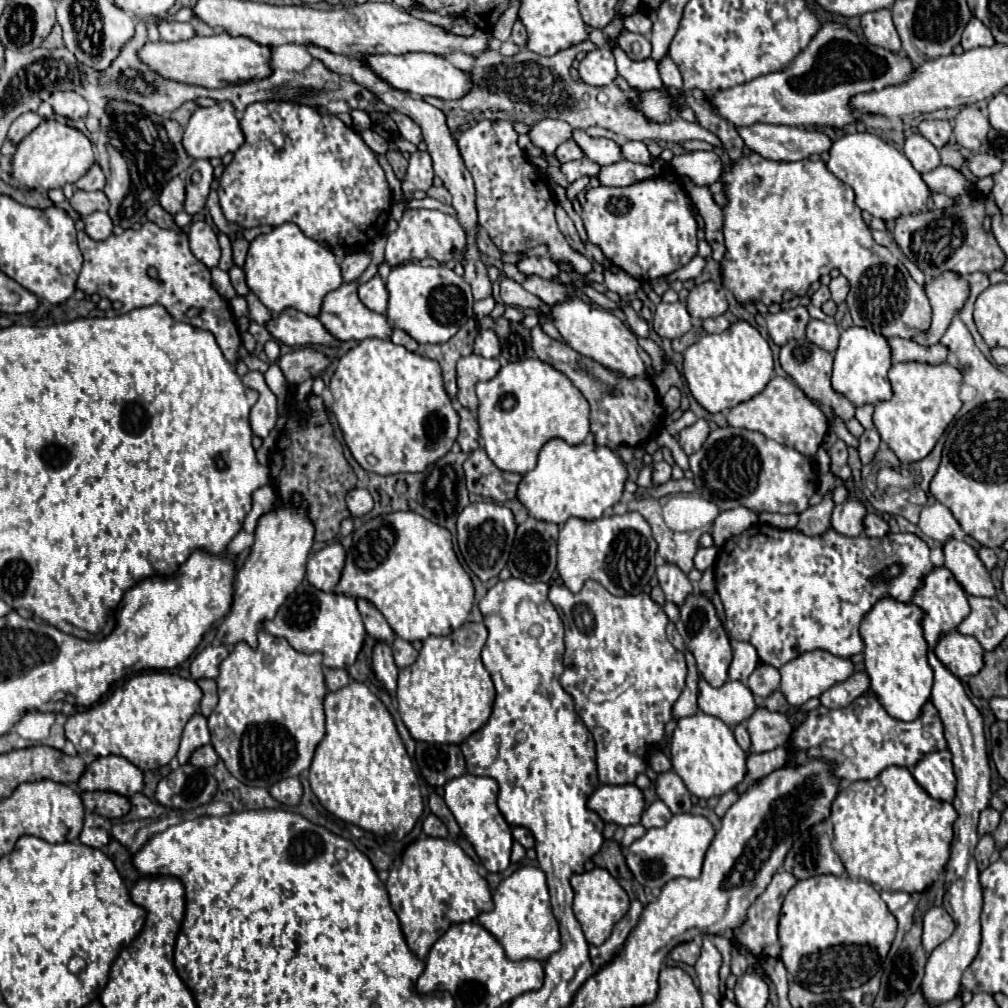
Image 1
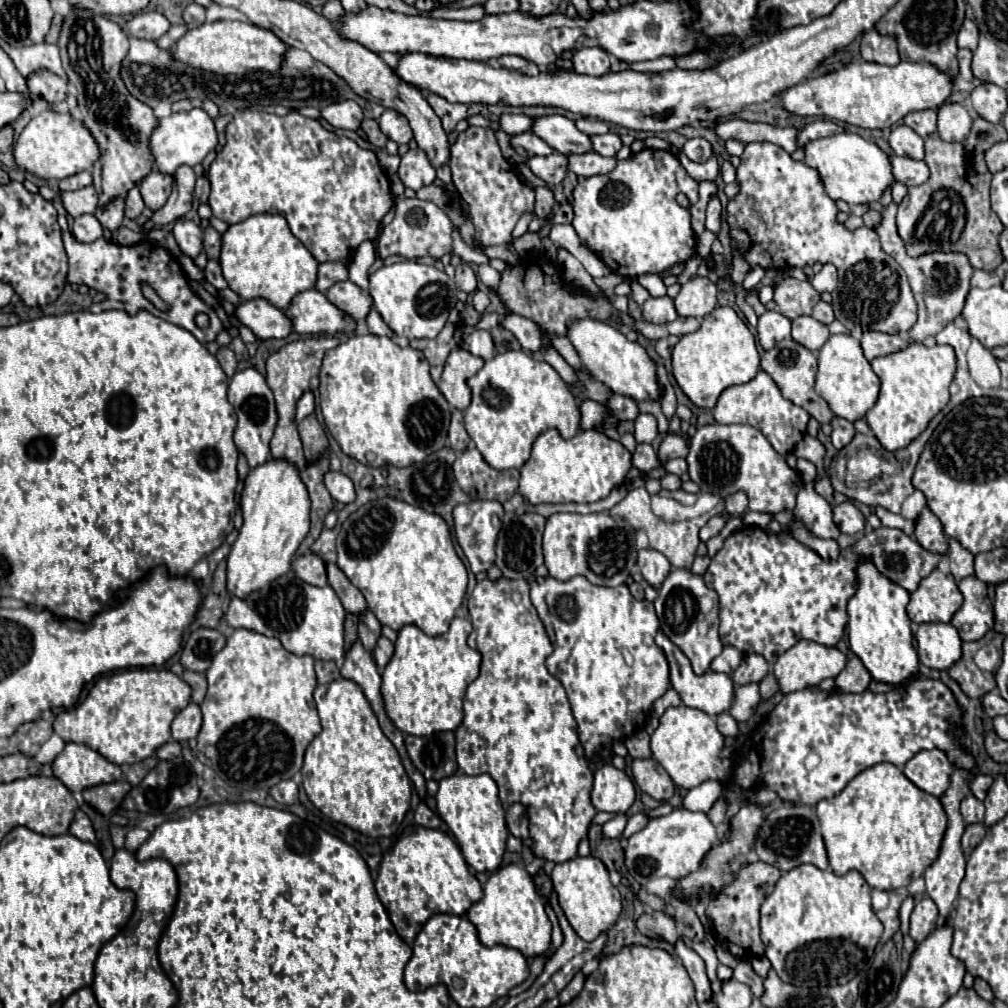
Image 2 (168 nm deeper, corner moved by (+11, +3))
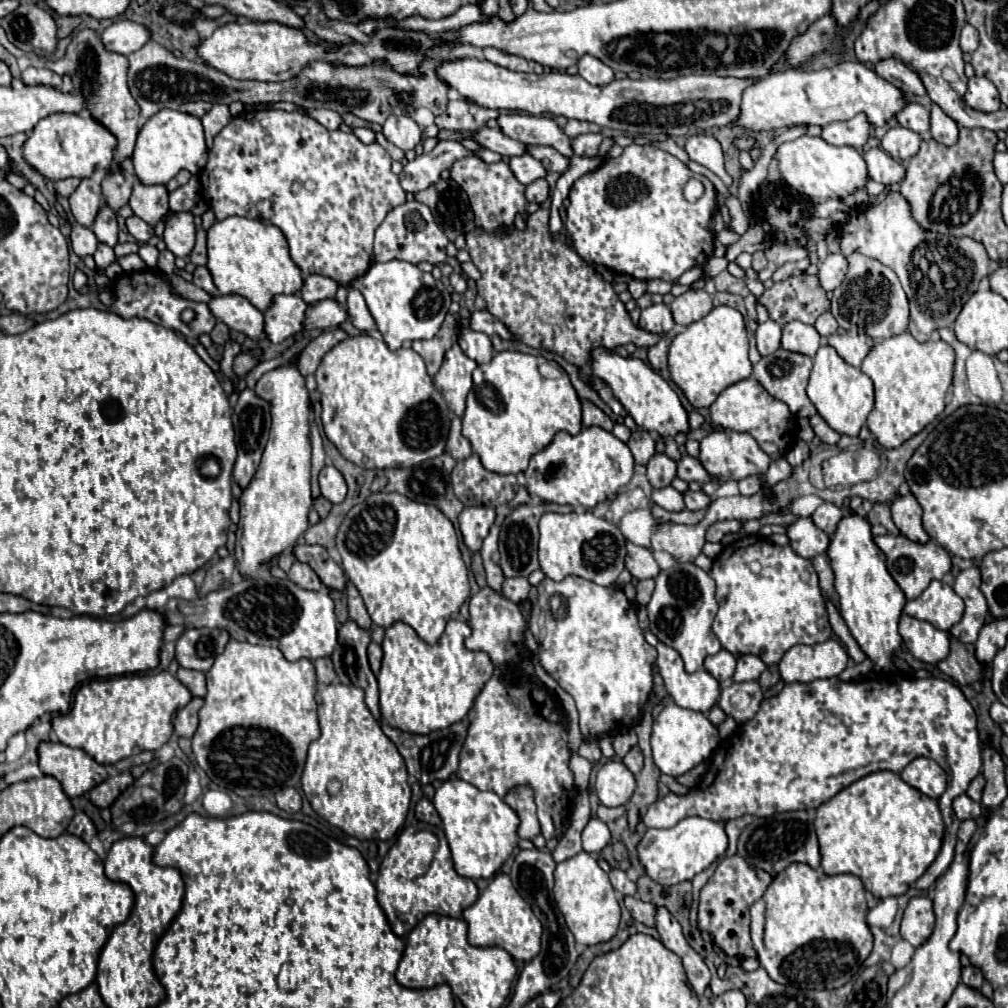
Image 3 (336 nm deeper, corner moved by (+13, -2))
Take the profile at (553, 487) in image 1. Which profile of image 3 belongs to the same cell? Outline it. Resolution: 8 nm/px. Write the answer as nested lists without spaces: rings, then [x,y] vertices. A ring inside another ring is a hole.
[[[591,426],[583,428],[579,434],[571,436],[567,432],[557,432],[549,446],[537,452],[525,474],[525,488],[531,496],[539,496],[543,502],[553,504],[569,504],[573,508],[593,508],[609,496],[617,494],[617,490],[629,484],[633,476],[633,454],[619,438],[611,432]]]

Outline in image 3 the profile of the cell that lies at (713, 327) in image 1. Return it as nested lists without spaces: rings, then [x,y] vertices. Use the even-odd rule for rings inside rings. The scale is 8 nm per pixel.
[[[539,208],[527,218],[527,230],[523,232],[513,228],[509,234],[495,236],[475,228],[467,234],[467,252],[481,272],[477,290],[485,298],[487,310],[501,320],[517,340],[531,348],[557,352],[579,368],[587,366],[587,350],[591,350],[591,346],[607,346],[609,350],[629,342],[645,348],[655,346],[663,336],[635,326],[613,286],[603,282],[603,278],[573,252],[563,234],[553,240],[547,220],[549,210]]]

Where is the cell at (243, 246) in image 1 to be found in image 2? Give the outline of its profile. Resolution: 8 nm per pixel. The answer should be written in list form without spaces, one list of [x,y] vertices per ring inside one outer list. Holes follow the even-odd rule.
[[[213,227],[205,229],[205,239],[203,239],[203,251],[209,259],[217,259],[221,251],[221,233],[217,233]]]

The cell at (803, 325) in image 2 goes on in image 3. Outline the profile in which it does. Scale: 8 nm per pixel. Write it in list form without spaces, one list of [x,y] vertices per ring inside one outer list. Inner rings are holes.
[[[795,320],[795,322],[789,322],[783,326],[781,346],[791,352],[815,356],[817,348],[821,346],[821,334],[811,324]]]

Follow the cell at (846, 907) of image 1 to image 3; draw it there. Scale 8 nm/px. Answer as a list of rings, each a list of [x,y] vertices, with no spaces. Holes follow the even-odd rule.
[[[791,864],[773,878],[771,886],[763,894],[763,900],[767,906],[763,934],[765,947],[756,953],[760,965],[775,982],[801,990],[835,990],[847,984],[871,954],[873,934],[865,922],[867,892],[857,876],[827,876],[821,868],[811,870],[807,864]]]

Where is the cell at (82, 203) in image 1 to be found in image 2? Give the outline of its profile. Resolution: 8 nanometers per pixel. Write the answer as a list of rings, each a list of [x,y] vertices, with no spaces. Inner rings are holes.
[[[93,185],[79,189],[79,191],[61,193],[61,199],[63,199],[63,205],[71,217],[95,213],[95,209],[97,209],[97,193],[95,193]]]

